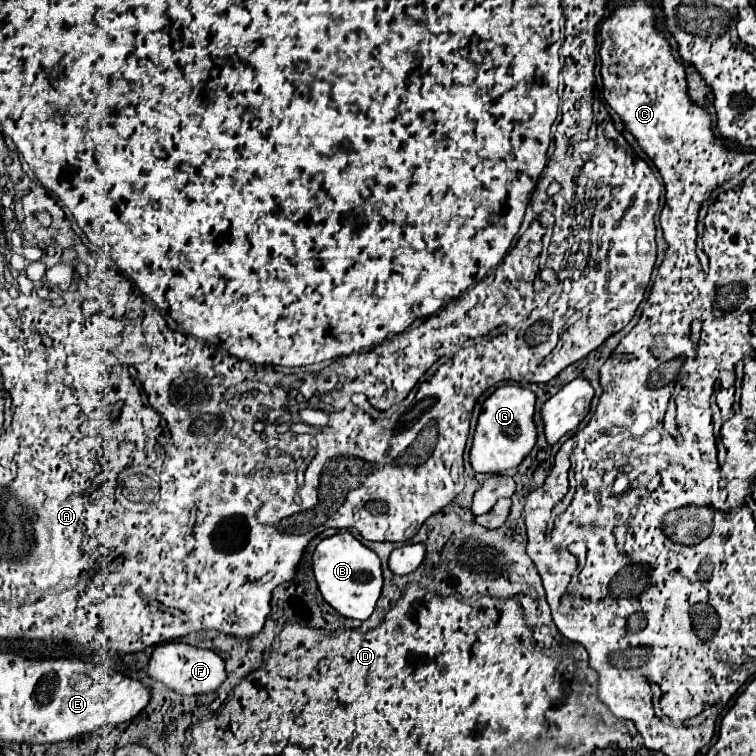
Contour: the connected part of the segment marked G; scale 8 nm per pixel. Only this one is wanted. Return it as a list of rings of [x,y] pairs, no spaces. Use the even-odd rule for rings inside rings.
[[[501,385],[485,401],[477,427],[473,433],[473,443],[469,451],[469,461],[475,473],[503,473],[517,467],[535,445],[535,393],[519,385]]]

